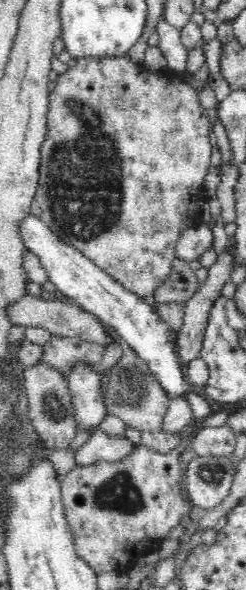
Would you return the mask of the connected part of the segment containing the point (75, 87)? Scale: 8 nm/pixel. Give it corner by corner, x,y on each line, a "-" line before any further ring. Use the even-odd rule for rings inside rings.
128,57
111,58
111,60
85,58
84,61
77,62
74,67
68,68
65,73
58,76
54,91
50,93
48,133
41,148
42,161
39,186
34,196
34,208
60,242
72,246
89,258
94,266
109,276
109,279
113,279
122,289
134,294
137,298
153,297
155,290
166,282
172,272
176,260
175,249
182,232
200,224
202,205
207,201
204,197
203,179
209,174
209,168
211,168
209,163
211,152
213,152
210,117
211,113
199,104
197,91
177,76
162,76
149,72
144,65
133,64
-
101,142
115,142
115,146
97,148
97,144

